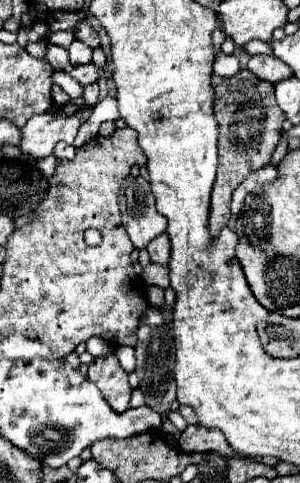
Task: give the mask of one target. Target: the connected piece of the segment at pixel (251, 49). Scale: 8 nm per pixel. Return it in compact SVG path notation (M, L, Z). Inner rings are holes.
M248 41L246 45L242 45L242 51L244 53L248 53L248 55L272 55L272 51L270 51L270 47L268 47L268 43L264 43L264 41Z

